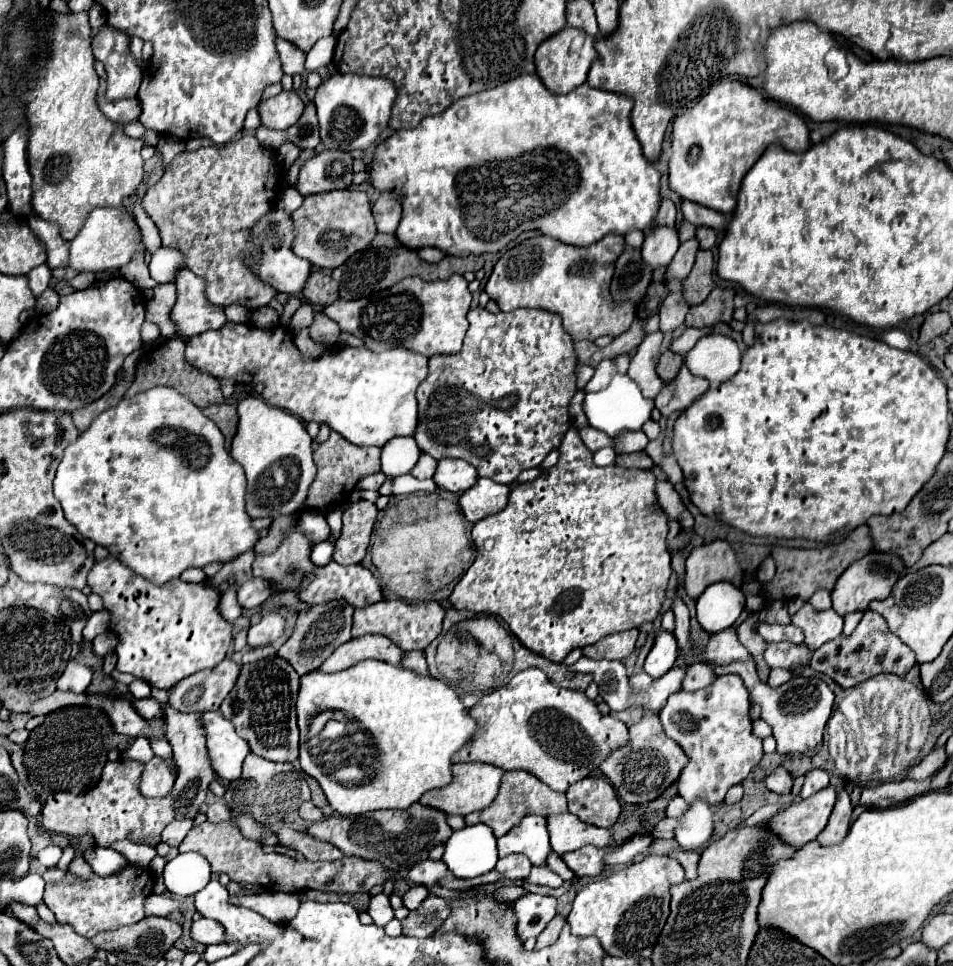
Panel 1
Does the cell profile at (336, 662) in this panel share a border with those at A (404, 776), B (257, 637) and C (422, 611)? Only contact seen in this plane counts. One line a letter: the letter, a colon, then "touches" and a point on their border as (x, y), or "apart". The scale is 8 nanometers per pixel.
A: touches (360, 661)
B: apart
C: touches (384, 636)

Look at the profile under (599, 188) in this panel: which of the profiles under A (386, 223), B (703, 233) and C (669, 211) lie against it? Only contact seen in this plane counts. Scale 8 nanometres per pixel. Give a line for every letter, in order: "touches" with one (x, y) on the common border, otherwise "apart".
A: touches (400, 204)
B: apart
C: touches (656, 213)

